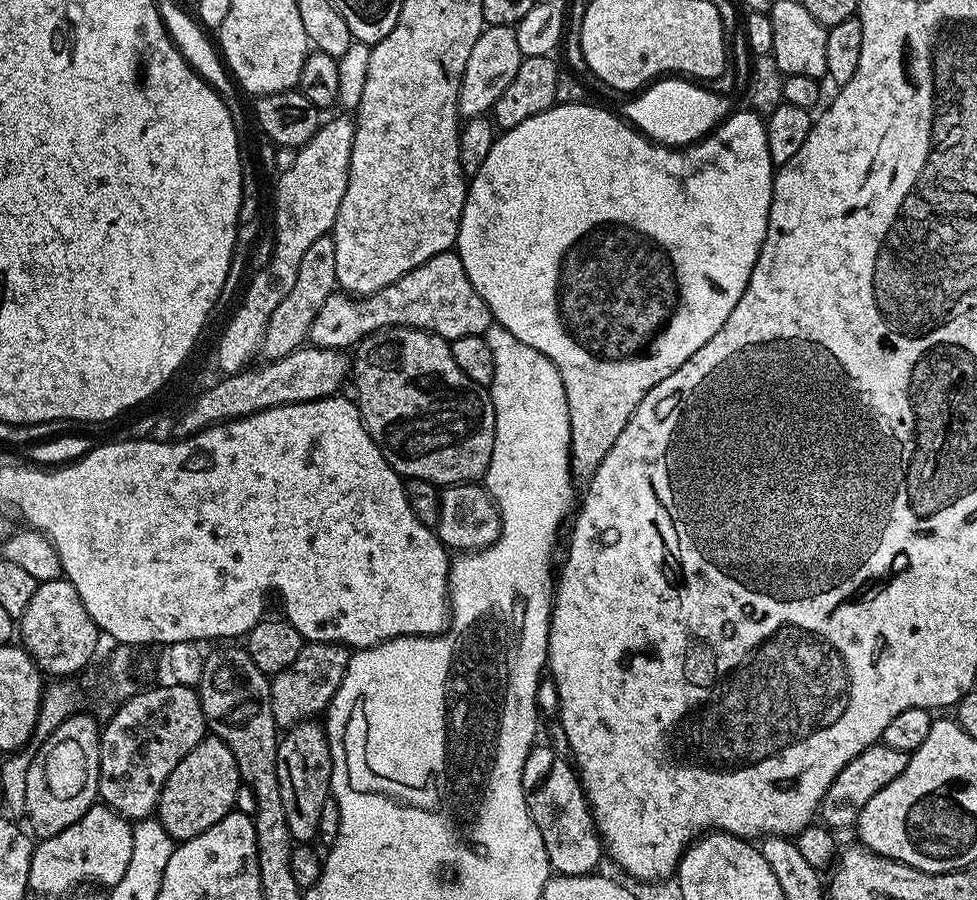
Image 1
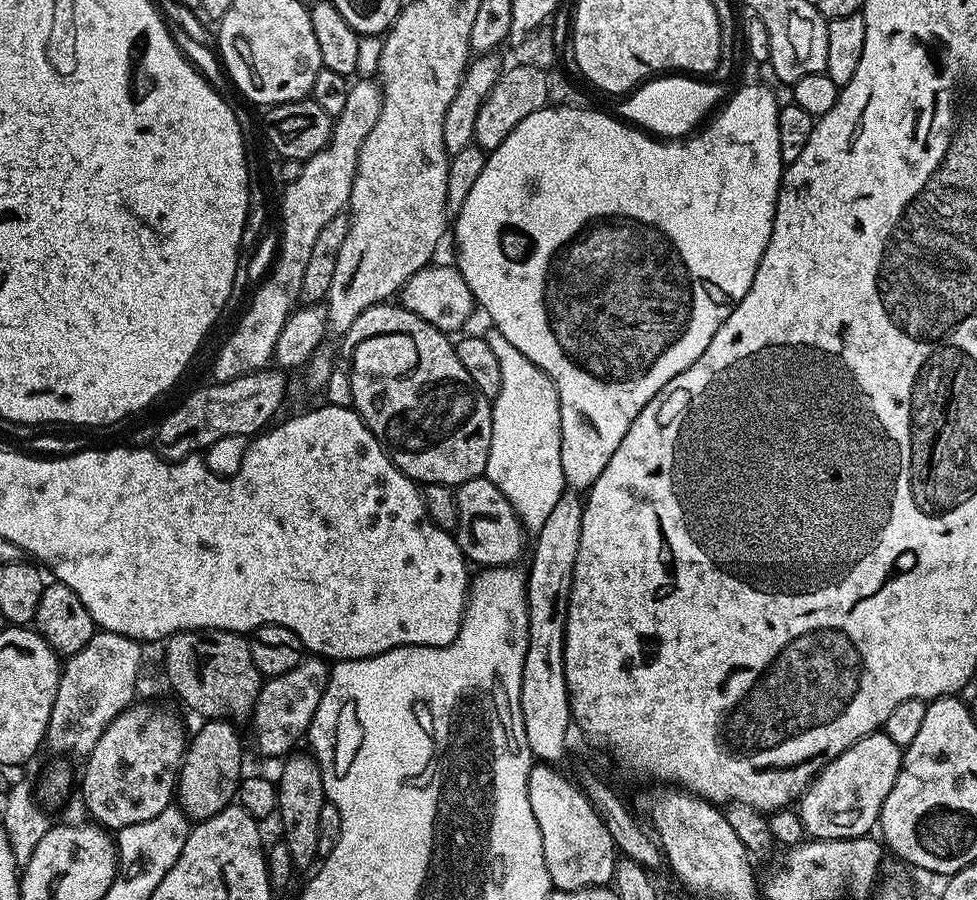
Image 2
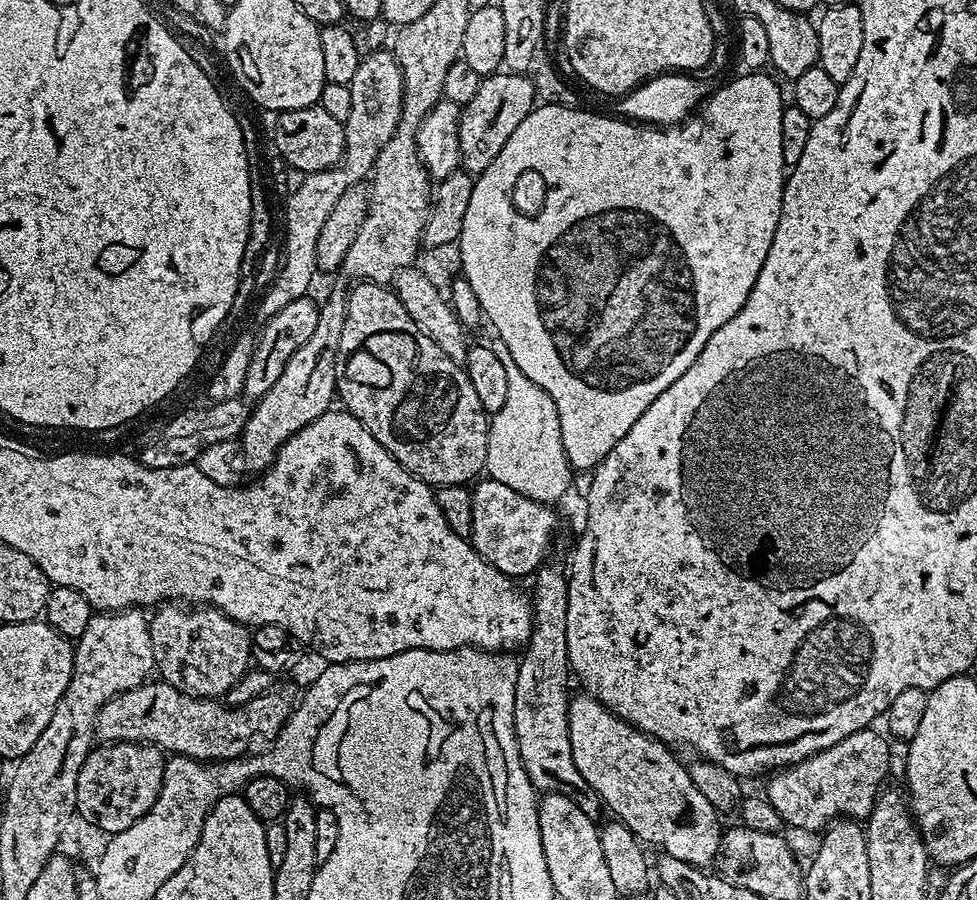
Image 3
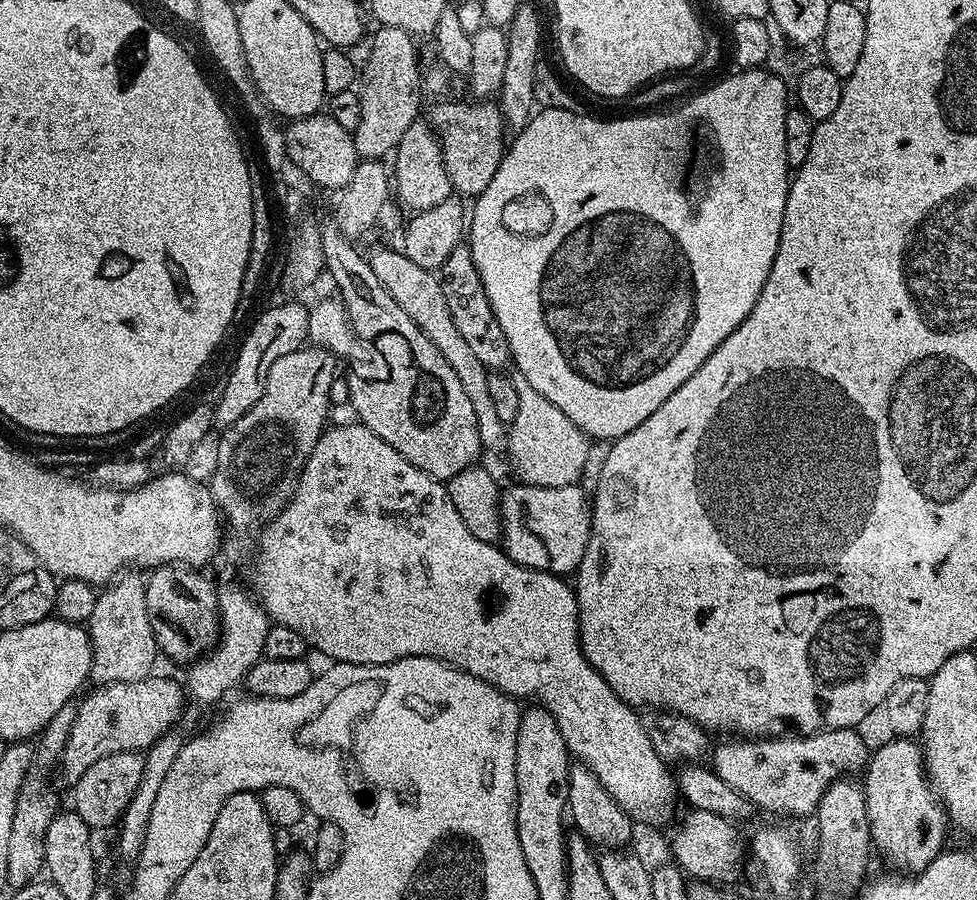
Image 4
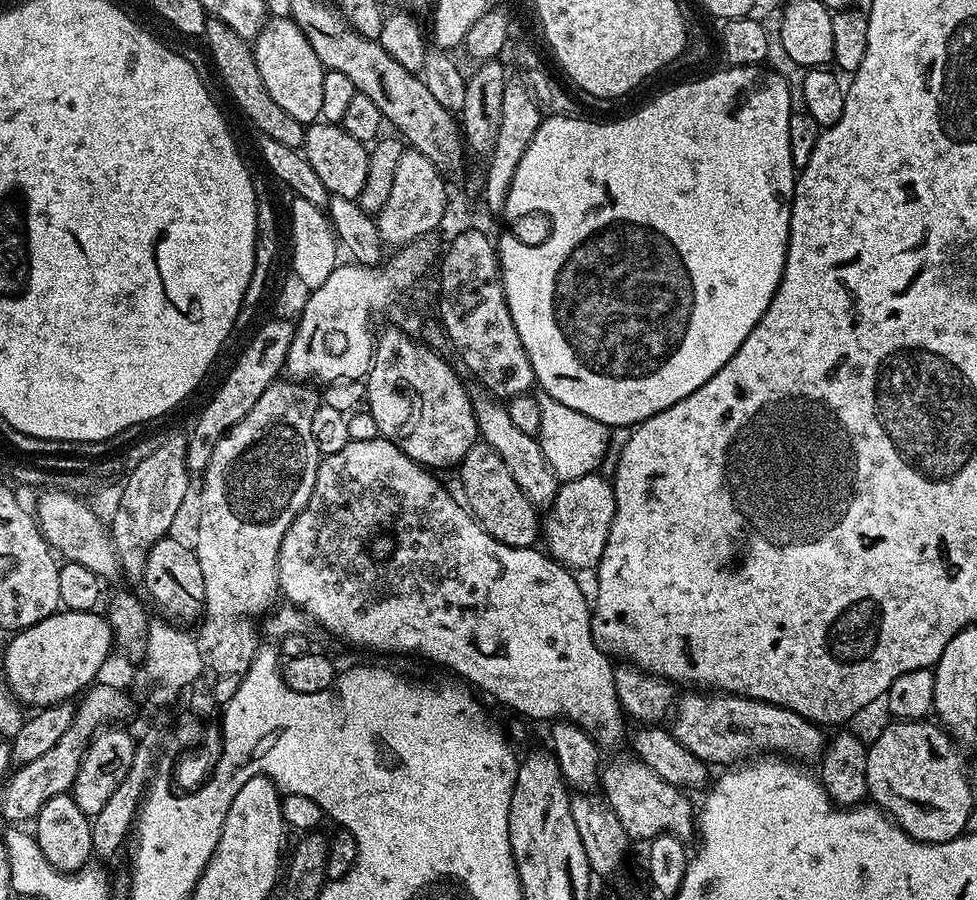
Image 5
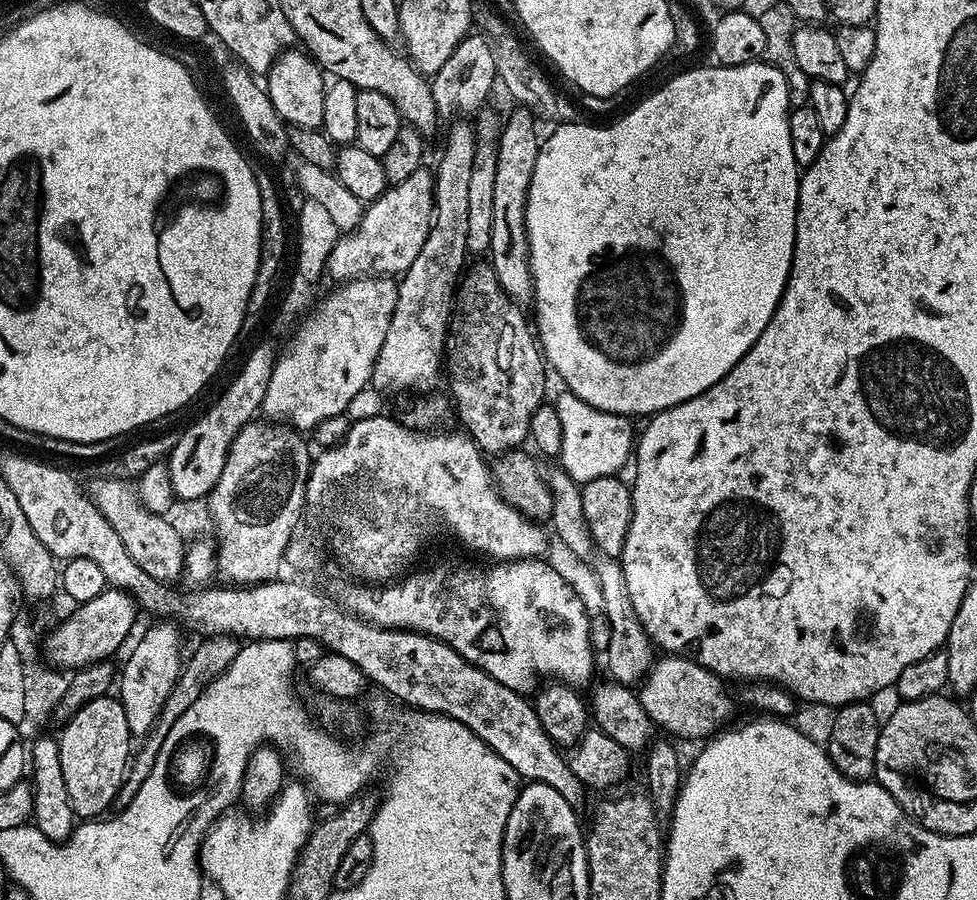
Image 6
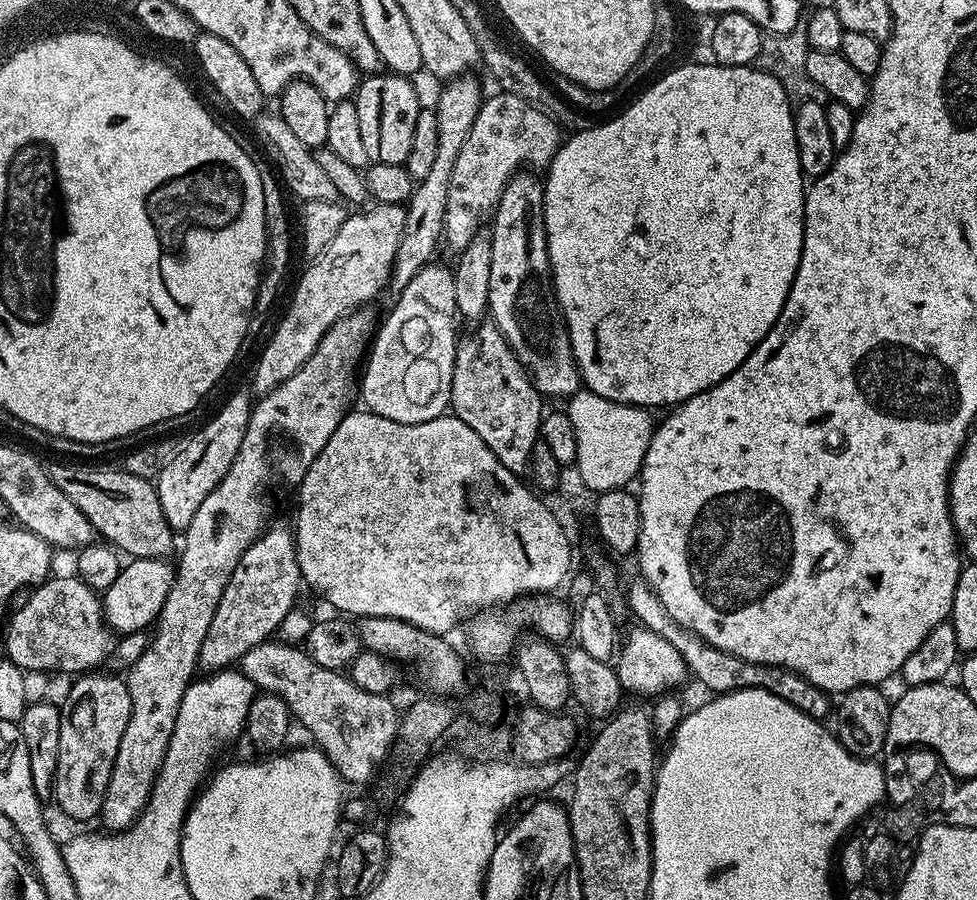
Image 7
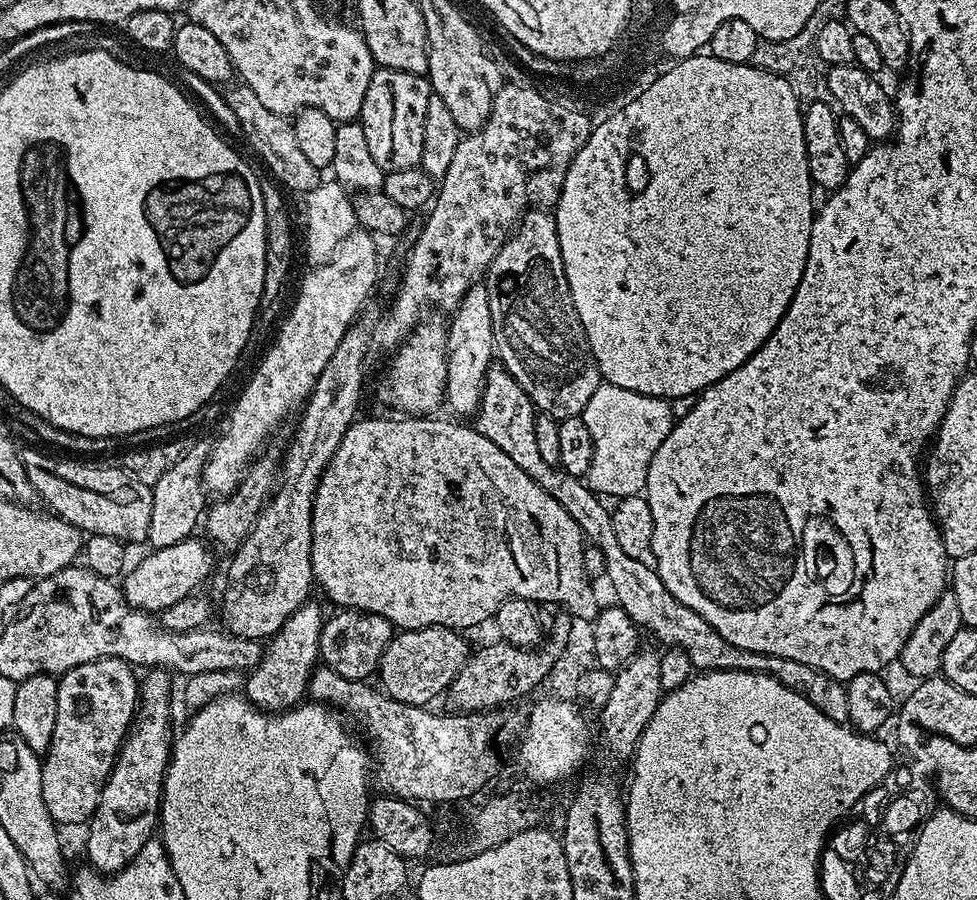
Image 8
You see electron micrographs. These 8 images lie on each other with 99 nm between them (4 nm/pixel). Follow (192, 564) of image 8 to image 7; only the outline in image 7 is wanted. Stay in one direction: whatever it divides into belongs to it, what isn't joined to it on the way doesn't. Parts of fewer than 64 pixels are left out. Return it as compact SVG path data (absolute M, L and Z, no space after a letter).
M132 558L121 567L118 578L114 578L114 586L110 586L102 594L104 620L113 633L142 632L151 629L160 619L160 611L176 578L175 567L168 563L169 561L164 558L158 560Z

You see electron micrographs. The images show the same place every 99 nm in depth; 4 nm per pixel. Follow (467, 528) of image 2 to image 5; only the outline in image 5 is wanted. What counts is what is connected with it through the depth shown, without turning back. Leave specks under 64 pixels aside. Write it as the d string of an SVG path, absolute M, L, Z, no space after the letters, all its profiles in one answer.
M593 474L563 481L547 509L548 517L545 515L542 520L542 540L548 543L547 551L570 570L595 569L602 558L602 550L606 550L615 509L611 479L603 480L600 474Z

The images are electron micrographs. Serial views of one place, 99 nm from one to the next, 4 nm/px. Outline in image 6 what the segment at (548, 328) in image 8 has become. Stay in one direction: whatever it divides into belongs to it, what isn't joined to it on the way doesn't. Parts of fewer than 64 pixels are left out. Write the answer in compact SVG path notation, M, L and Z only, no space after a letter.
M519 106L513 109L503 121L500 141L496 147L498 170L494 170L494 230L490 230L490 263L502 290L506 290L511 300L524 306L532 299L532 275L528 265L526 234L526 198L542 140L539 135L536 137L538 124L532 113Z

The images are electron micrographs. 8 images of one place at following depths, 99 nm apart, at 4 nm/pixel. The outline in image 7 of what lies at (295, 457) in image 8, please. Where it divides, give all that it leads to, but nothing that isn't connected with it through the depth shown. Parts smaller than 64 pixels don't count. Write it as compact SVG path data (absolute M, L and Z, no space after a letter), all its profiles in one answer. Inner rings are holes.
M472 74L453 76L443 85L440 97L434 101L438 118L438 151L434 163L426 178L422 178L413 187L412 197L406 202L404 213L406 222L402 230L402 242L398 242L398 254L394 258L392 274L386 285L387 295L395 298L406 286L410 286L410 278L418 274L425 266L433 263L436 246L440 246L444 233L446 218L446 194L450 190L450 174L454 170L454 162L458 162L458 150L462 150L462 142L466 142L466 134L470 134L470 126L474 126L474 118L478 118L478 110L482 103L480 84ZM291 527L271 528L253 540L242 554L234 574L230 574L230 582L218 602L218 610L214 610L214 622L210 622L210 630L206 630L206 638L202 642L199 667L203 671L205 668L205 673L231 669L250 649L265 643L271 637L268 635L287 618L288 611L296 604L296 595L299 594L300 588L302 589L296 537Z

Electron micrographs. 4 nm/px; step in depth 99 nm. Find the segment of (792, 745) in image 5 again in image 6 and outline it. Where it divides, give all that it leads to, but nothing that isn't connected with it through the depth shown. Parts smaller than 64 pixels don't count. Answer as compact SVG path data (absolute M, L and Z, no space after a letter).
M664 654L653 663L638 688L640 705L657 729L665 728L667 735L684 740L707 741L729 723L734 696L723 688L721 677L706 670L699 659L687 660L684 654Z

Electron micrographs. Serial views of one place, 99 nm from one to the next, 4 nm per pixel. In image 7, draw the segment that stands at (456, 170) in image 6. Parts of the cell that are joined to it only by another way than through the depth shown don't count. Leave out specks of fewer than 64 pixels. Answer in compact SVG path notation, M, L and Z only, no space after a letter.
M433 262L418 270L410 278L410 286L395 297L388 317L379 321L362 364L364 377L358 384L358 396L364 399L363 407L379 417L389 418L403 425L416 425L418 422L432 421L447 413L452 402L452 379L454 378L454 358L458 343L456 320L458 313L454 302L454 278L452 268L443 268L439 262Z

